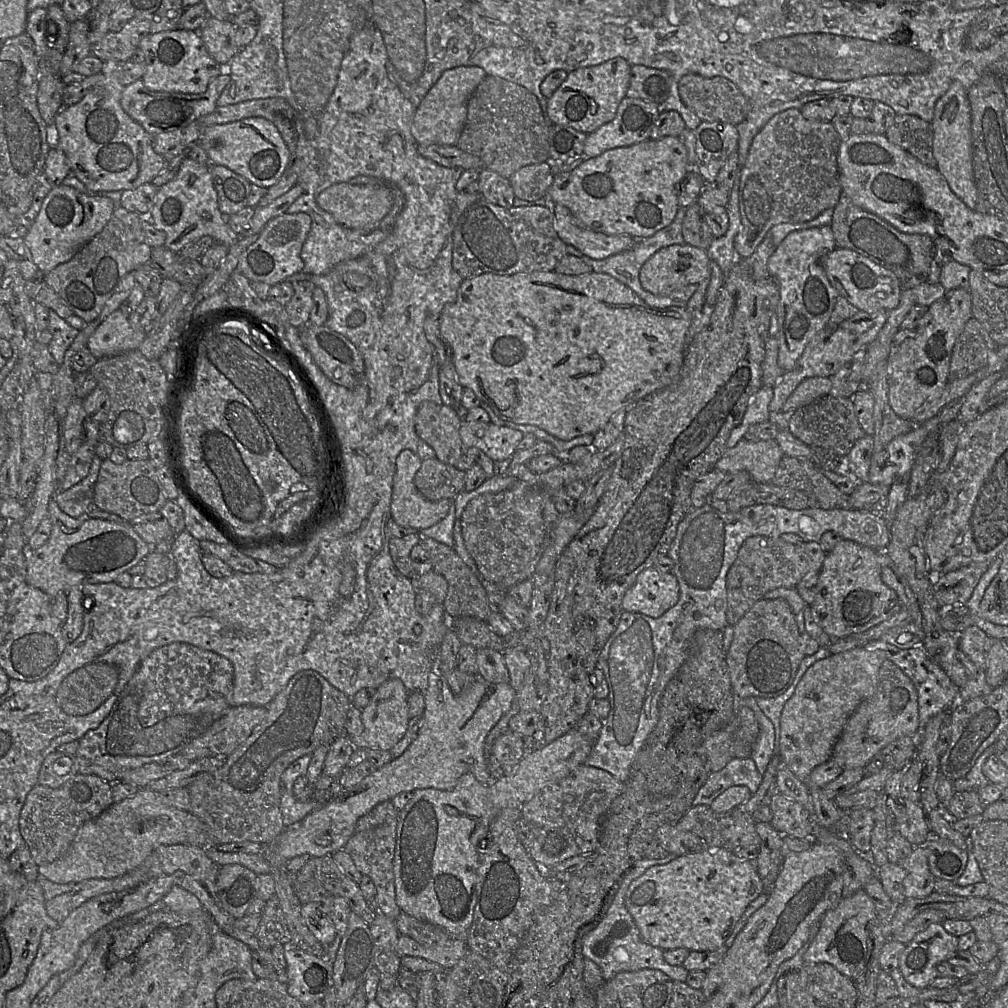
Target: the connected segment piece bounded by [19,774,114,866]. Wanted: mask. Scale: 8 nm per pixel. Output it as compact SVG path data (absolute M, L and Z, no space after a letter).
M77 774L59 788L52 789L37 784L28 793L21 809L19 827L38 866L62 857L68 851L78 829L114 803L112 787L113 784L99 776Z

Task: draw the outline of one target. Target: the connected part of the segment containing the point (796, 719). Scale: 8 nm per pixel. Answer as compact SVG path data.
M857 647L818 660L805 671L783 707L780 716L779 757L781 764L808 787L816 825L832 829L841 818L842 811L833 800L826 797L822 788L810 783L810 773L831 758L849 717L862 701L876 692L879 668L885 659L885 651L869 651L865 647Z

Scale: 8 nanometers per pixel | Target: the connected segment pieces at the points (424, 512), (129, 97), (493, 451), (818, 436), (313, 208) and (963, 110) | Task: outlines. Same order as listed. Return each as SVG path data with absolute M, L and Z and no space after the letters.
M402 450L396 459L396 473L394 475L391 515L395 522L405 528L423 530L430 528L444 519L450 509L451 499L429 500L417 489L414 478L422 464L421 458L412 450Z
M220 74L209 83L205 92L200 94L184 94L151 91L140 79L124 87L121 95L121 106L147 133L155 136L160 133L184 128L212 113L217 107L219 96L230 80L230 74Z
M462 421L460 427L463 454L464 448L476 447L483 451L493 461L502 461L512 457L523 436L524 434L517 429L508 426L499 426L491 422L483 423Z
M824 396L794 411L788 431L809 447L822 447L843 458L855 442L866 434L860 427L850 398Z
M316 192L314 195L303 193L286 211L288 214L305 213L311 219L310 231L300 252L304 263L303 273L324 275L339 263L358 258L371 251L390 234L391 230L350 229L338 224L330 213L317 205L316 199L319 194L320 192Z
M958 81L952 82L948 91L936 102L933 128L933 155L937 169L946 179L950 189L965 205L975 211L978 190L974 179L972 159L971 108L967 89Z

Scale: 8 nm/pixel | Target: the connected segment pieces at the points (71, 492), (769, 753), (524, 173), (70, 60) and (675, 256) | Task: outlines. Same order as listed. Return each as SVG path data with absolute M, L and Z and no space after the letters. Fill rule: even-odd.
M95 455L88 476L81 482L65 491L58 491L54 500L60 509L73 518L80 518L96 508L94 505L94 489L98 480L103 460Z
M734 694L734 715L741 706L746 706L754 712L759 726L758 737L752 745L751 758L754 760L758 772L763 776L774 754L774 725L761 711L754 697L738 698Z
M550 162L520 168L508 178L516 198L535 201L545 197L554 181Z
M88 18L70 23L69 41L60 67L61 77L74 72L74 67L91 54L92 45L88 40L89 31L90 25Z
M684 243L660 249L641 267L639 280L646 291L666 296L687 285L698 285L710 275L710 259L705 250Z

